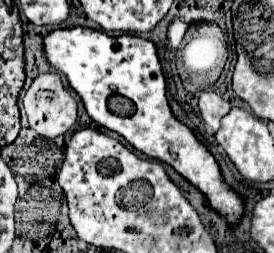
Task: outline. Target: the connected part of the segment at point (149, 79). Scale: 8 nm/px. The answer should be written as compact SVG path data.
M73 26L51 30L43 38L43 50L49 66L65 74L71 88L79 94L93 122L121 134L145 156L173 166L209 198L213 210L237 224L243 214L243 200L223 182L213 154L173 116L165 96L167 84L161 62L151 40L129 34L107 36L99 30Z

